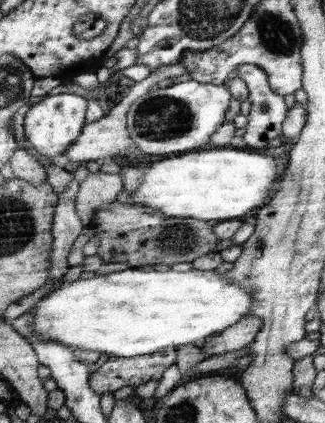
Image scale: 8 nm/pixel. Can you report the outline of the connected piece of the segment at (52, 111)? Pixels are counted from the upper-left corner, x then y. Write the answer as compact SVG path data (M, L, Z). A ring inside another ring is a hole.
M60 93L56 95L46 95L37 99L26 113L24 119L24 132L28 142L40 155L52 159L63 155L67 149L71 149L74 142L80 138L82 128L86 124L86 97L73 93Z

